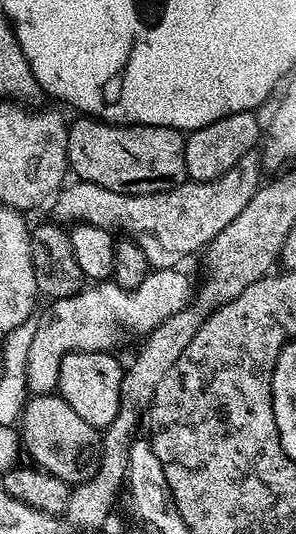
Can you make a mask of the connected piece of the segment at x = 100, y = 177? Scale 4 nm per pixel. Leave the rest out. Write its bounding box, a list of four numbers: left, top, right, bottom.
[68,115,188,196]

